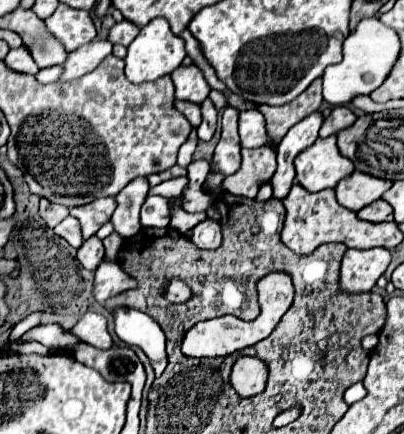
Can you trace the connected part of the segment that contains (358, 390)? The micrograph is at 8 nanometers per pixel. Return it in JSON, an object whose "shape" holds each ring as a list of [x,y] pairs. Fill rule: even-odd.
{"shape":[[[362,382],[352,384],[352,386],[344,392],[344,400],[346,400],[346,404],[354,404],[354,402],[362,400],[364,396],[366,396],[366,388],[364,388],[364,384],[362,384]]]}

